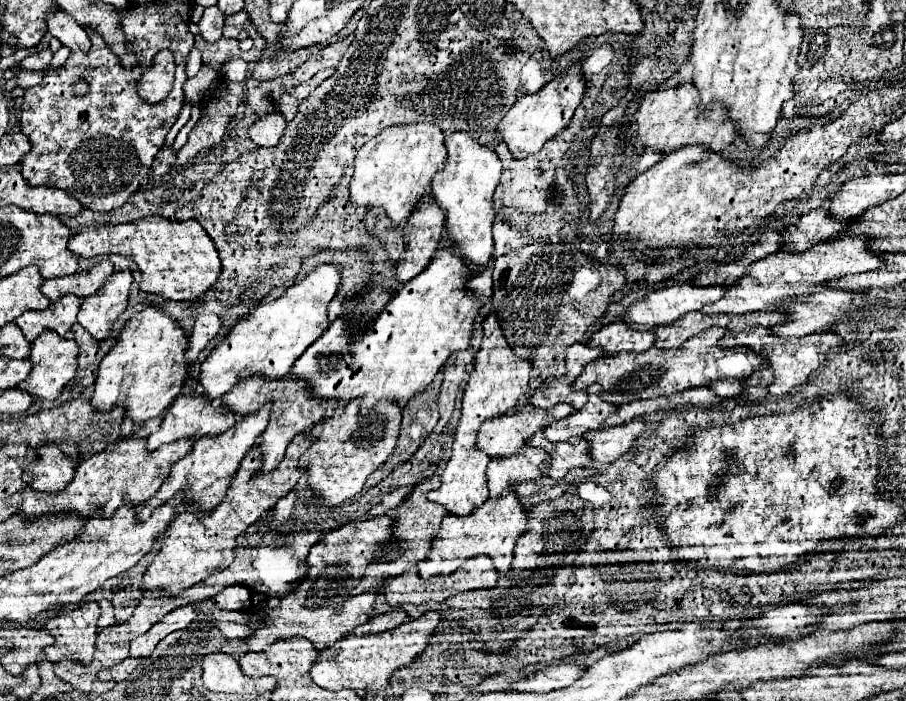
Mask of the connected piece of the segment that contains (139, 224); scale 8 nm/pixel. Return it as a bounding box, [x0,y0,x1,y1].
[68,216,222,300]

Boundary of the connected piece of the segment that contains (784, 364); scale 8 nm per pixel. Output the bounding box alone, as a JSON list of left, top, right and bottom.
[720,326,840,396]

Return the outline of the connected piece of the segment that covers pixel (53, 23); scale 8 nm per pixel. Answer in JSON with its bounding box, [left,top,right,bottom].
[48,10,90,52]

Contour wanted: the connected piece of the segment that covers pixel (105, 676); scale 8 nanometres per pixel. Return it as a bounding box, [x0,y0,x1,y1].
[98,657,144,681]

